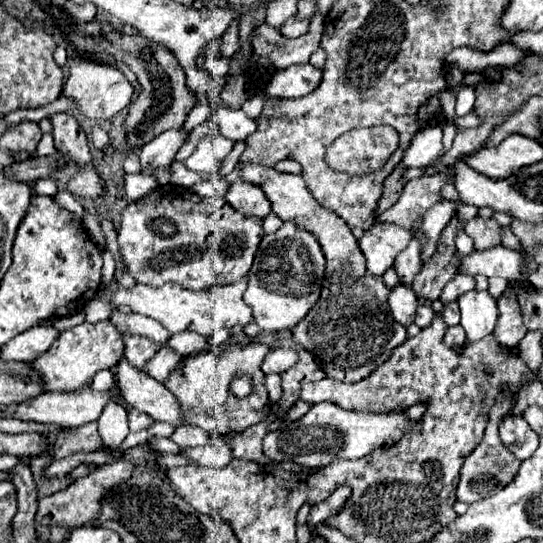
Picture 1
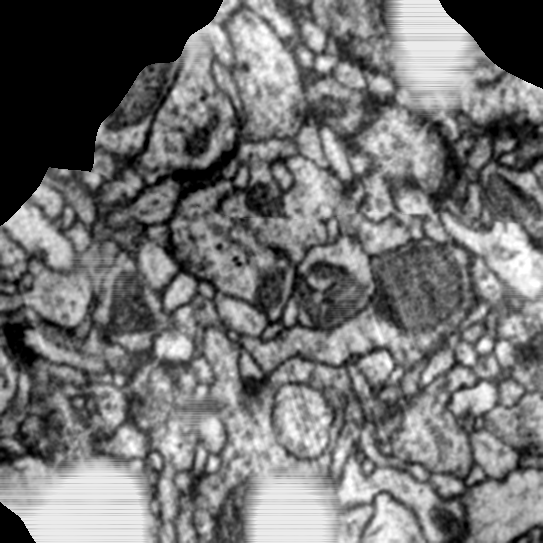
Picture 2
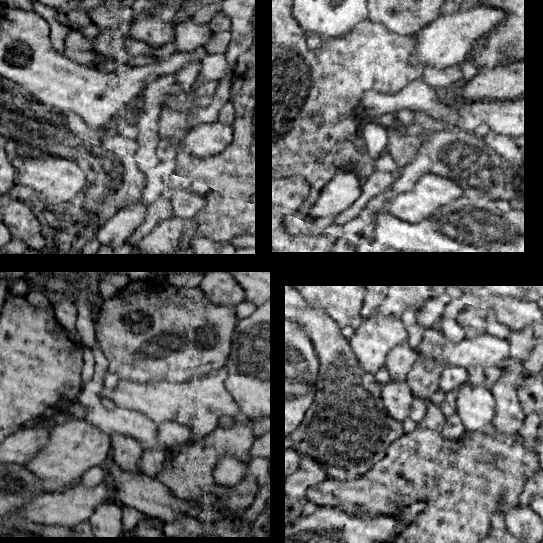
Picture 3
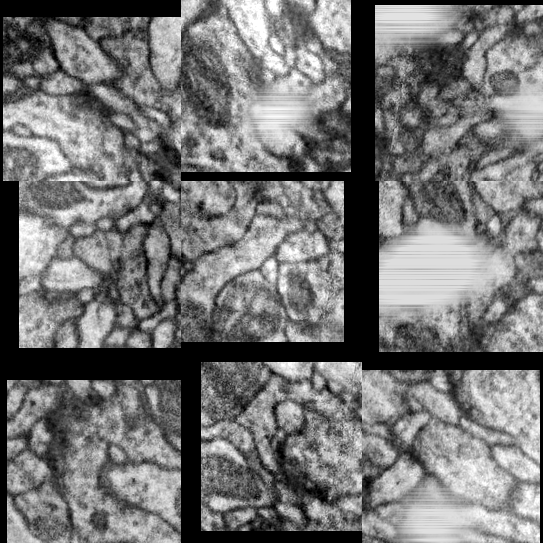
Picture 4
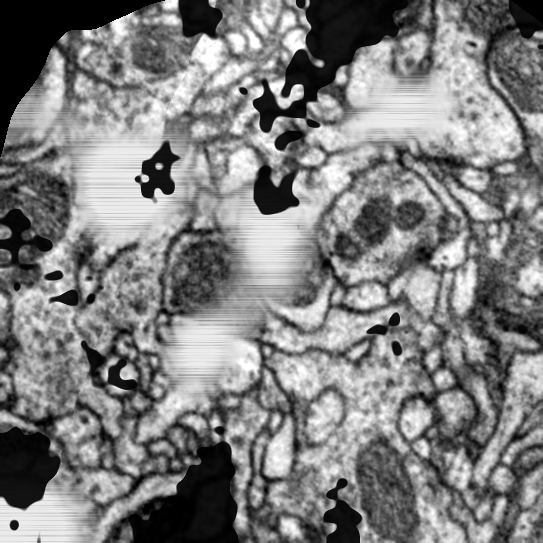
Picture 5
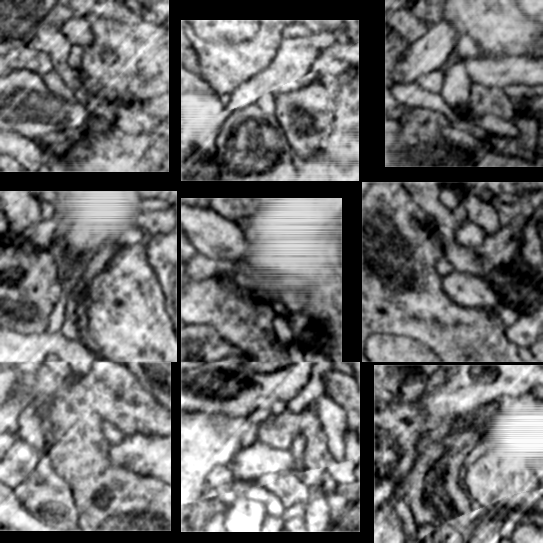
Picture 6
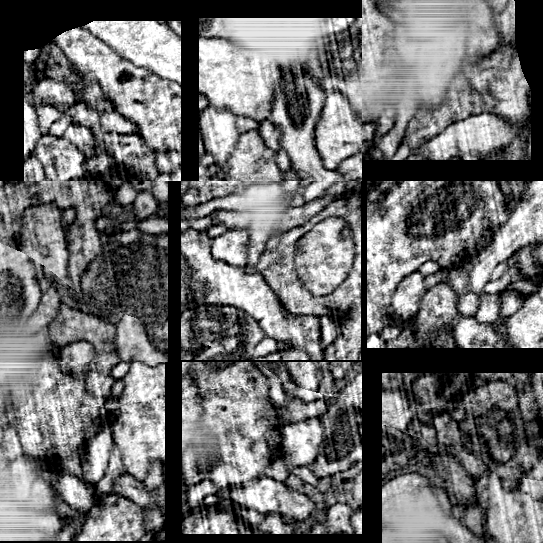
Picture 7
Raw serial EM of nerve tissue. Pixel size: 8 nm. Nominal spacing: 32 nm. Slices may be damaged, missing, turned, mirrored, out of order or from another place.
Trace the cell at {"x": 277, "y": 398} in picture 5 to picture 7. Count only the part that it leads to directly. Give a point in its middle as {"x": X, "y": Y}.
{"x": 293, "y": 217}

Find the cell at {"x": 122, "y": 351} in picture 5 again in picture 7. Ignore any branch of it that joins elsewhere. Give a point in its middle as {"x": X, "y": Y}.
{"x": 125, "y": 193}

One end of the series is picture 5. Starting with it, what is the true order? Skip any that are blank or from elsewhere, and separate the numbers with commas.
5, 3, 1, 6, 4, 7, 2

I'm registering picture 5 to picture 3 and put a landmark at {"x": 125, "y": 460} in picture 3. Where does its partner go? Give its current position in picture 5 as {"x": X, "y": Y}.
{"x": 328, "y": 103}

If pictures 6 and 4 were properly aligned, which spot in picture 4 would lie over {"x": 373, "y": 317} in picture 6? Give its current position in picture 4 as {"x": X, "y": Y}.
{"x": 182, "y": 146}

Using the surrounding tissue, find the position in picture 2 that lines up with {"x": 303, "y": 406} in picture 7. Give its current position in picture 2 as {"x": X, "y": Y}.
{"x": 178, "y": 299}

